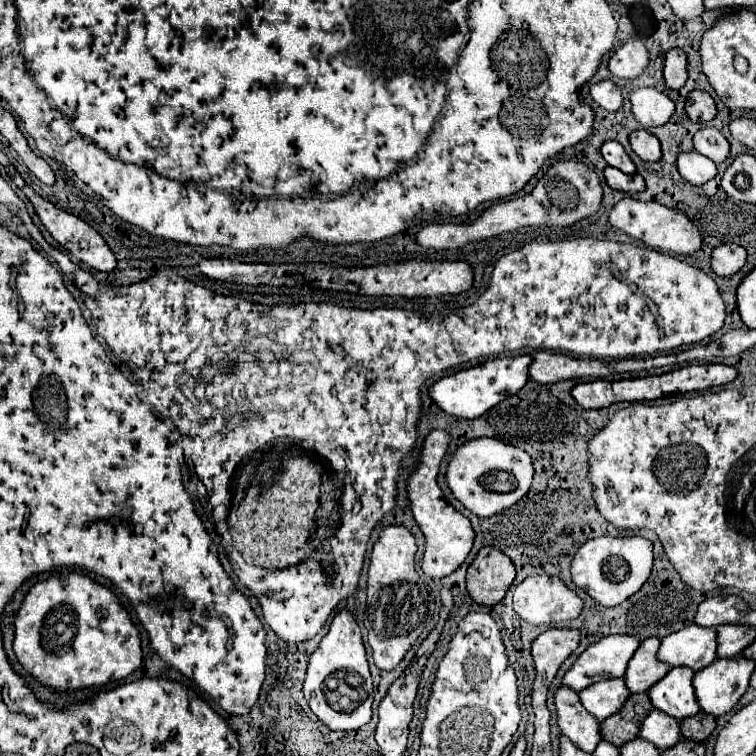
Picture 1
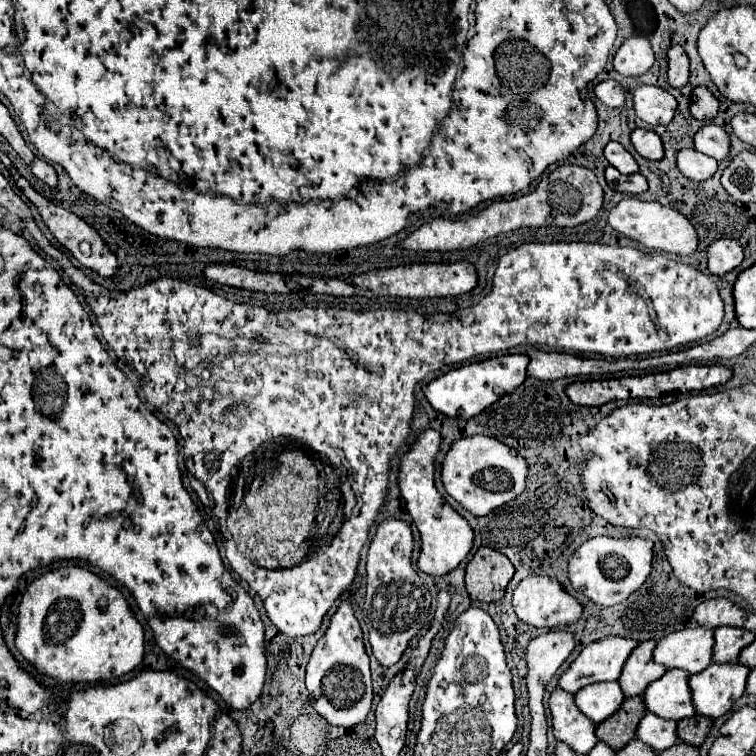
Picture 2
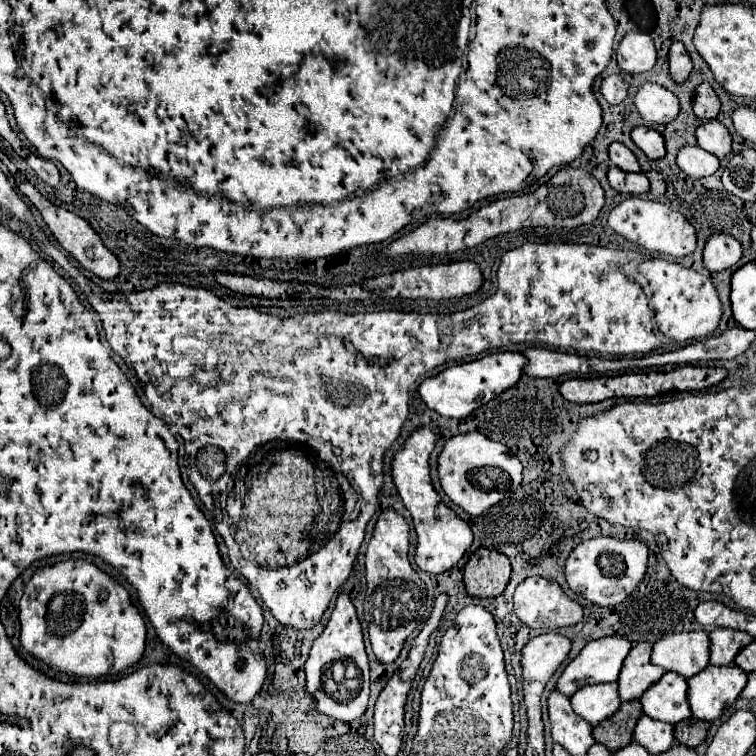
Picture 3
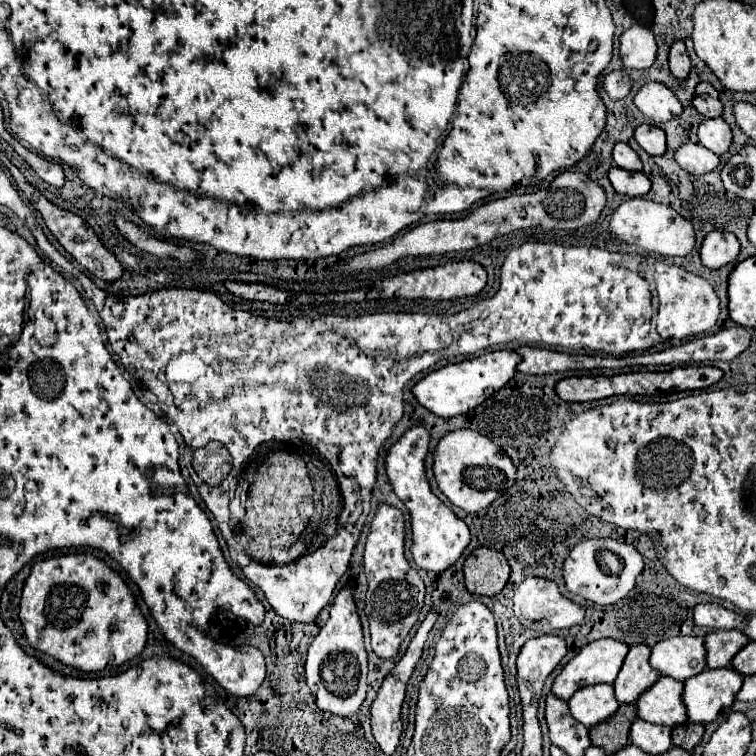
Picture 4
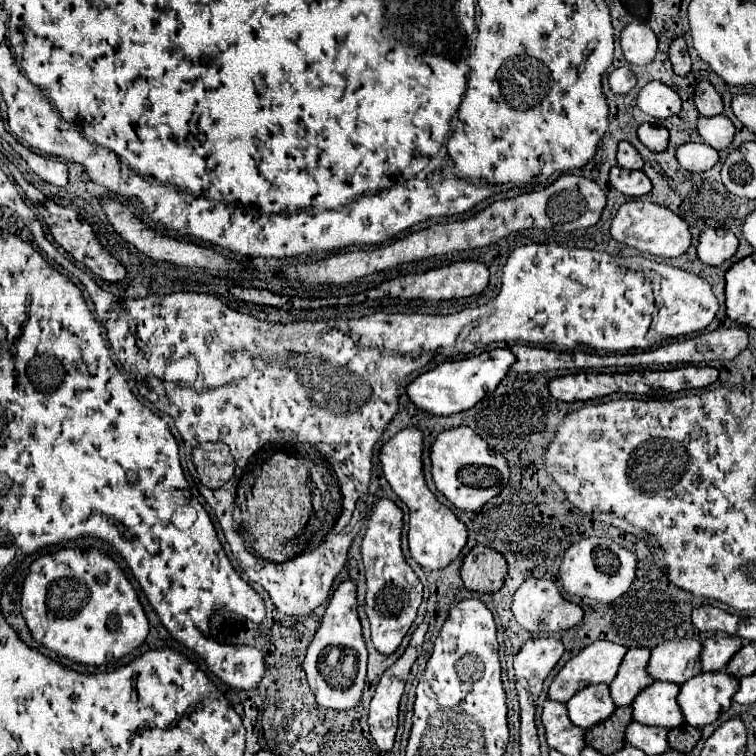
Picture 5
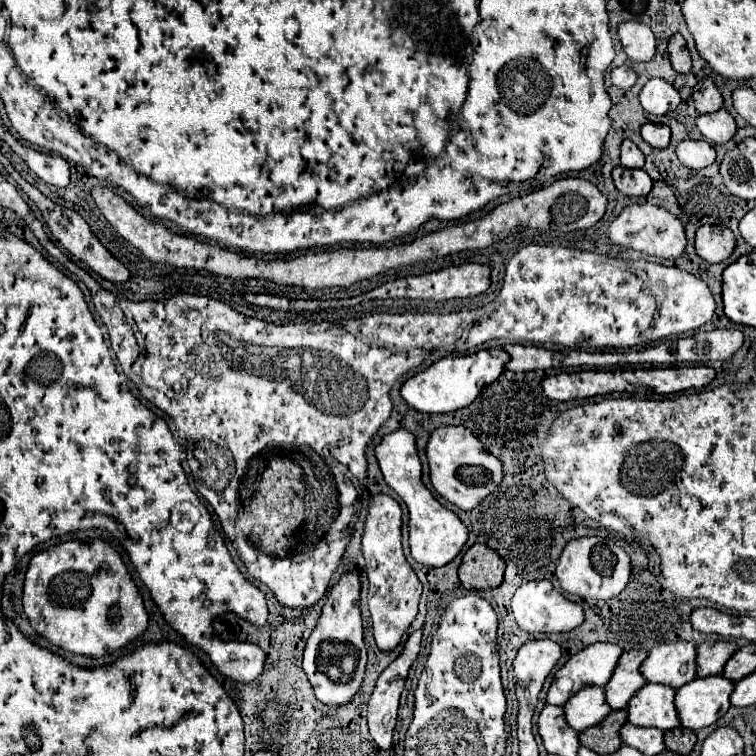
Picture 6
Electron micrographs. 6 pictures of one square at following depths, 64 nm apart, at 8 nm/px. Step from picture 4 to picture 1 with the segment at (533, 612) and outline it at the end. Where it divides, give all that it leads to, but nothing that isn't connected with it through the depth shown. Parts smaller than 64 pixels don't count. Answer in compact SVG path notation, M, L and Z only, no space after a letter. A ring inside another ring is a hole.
M530 576L514 588L514 612L534 626L548 626L548 624L562 624L574 620L582 612L582 600L566 588L566 584L558 576Z

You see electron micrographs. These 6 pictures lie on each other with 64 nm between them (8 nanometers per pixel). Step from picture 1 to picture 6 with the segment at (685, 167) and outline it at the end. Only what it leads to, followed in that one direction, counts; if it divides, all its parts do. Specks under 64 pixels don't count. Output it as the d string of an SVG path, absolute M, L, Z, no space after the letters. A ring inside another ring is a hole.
M682 140L676 146L676 154L680 162L692 170L702 170L710 166L716 158L716 150L706 140Z

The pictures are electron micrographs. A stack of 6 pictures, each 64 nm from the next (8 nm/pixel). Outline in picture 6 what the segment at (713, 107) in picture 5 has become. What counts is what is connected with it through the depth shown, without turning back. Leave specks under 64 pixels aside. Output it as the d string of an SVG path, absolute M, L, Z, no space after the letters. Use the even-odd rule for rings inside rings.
M704 78L700 80L696 86L694 86L694 102L696 102L696 110L700 114L710 114L710 112L716 112L722 108L724 100L722 100L722 94L720 90L716 88L716 84L712 82L712 78Z

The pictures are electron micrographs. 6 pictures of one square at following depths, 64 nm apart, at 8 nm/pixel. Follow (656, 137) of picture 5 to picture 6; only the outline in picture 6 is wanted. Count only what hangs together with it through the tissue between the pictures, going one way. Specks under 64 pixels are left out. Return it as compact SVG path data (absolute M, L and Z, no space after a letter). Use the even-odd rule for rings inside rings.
M644 124L642 138L654 148L666 148L670 142L670 128L666 124Z

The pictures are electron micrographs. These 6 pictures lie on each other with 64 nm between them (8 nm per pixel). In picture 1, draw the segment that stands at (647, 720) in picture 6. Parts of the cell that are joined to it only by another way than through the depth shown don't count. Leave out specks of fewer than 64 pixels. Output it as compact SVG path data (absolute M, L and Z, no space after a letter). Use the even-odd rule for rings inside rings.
M686 666L672 668L660 682L656 682L648 690L650 704L656 710L670 714L676 720L698 714L700 706L694 696L692 676L694 676L694 670L690 670Z

